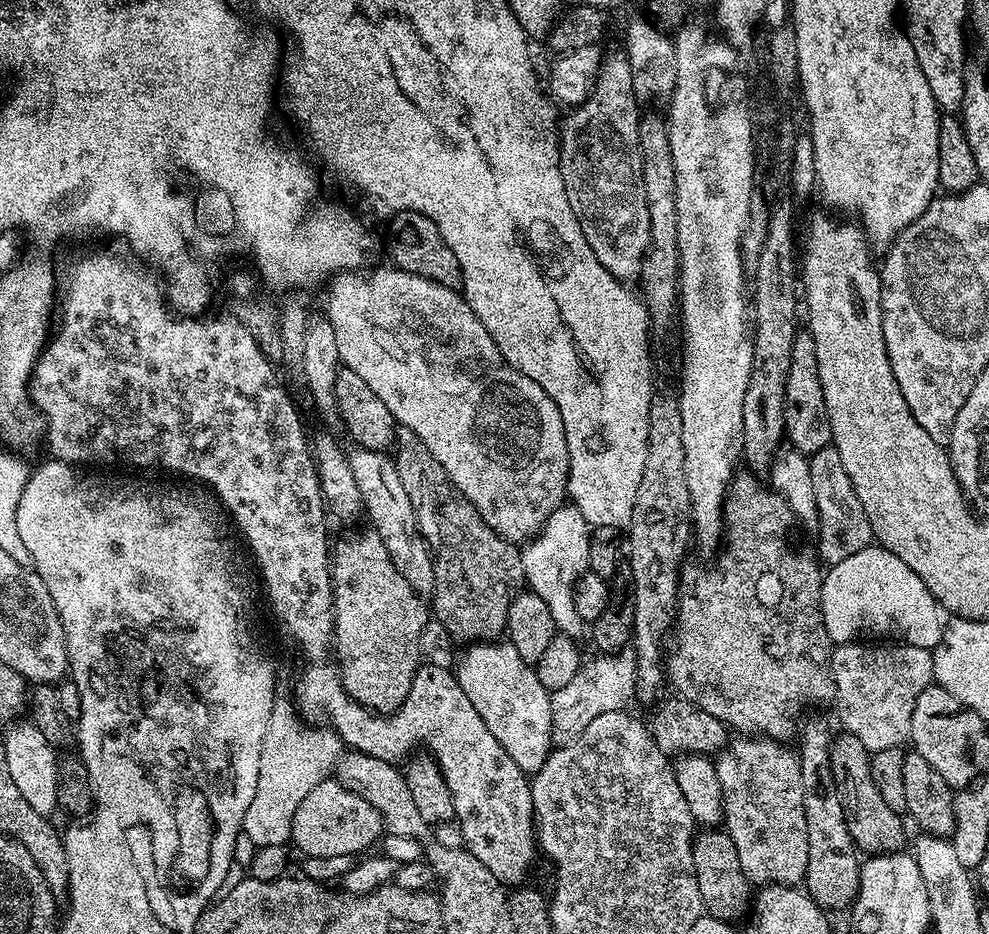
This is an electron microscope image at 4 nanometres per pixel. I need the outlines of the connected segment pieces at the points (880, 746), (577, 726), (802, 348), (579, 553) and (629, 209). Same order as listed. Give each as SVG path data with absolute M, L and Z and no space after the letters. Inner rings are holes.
M903 642L837 644L832 649L832 677L836 683L834 705L840 711L843 731L854 734L854 738L858 738L862 746L866 746L869 754L890 750L901 747L909 739L914 702L918 702L918 694L922 694L922 690L933 683L932 652Z
M625 648L612 655L601 655L594 662L581 665L578 674L569 685L550 694L553 735L564 740L573 740L600 714L625 709L636 691L635 651Z
M807 330L797 331L792 343L790 370L786 374L784 395L784 431L786 440L796 451L811 454L832 444L830 418L826 414L826 398L822 394L822 382L818 378L818 358L814 350L814 338Z
M561 506L550 514L550 518L544 524L544 529L540 535L531 542L523 545L520 557L524 567L525 585L538 598L550 606L550 614L554 617L557 629L563 635L573 638L580 638L580 635L587 633L590 628L589 621L578 614L574 606L574 594L576 584L581 576L589 571L588 555L590 554L590 542L592 541L592 532L586 518L575 506Z
M627 55L603 57L596 82L581 104L575 105L568 117L563 117L558 132L560 169L566 186L566 198L570 198L570 210L580 219L582 234L590 244L590 250L621 282L632 282L640 275L644 252L650 242L650 206L646 206L646 186L642 174L640 153L641 105L632 89L632 67Z

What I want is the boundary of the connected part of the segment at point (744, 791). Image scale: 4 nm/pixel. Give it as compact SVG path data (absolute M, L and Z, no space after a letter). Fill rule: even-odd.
M767 738L736 739L740 740L734 741L732 748L725 747L719 753L715 766L724 795L723 823L726 825L728 837L738 850L738 862L742 862L742 870L753 885L799 885L808 875L808 823L797 753L793 749L791 752L783 743Z

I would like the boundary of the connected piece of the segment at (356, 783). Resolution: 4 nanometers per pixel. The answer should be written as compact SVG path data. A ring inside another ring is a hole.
M348 750L336 764L334 776L346 790L360 795L370 806L376 808L383 820L383 827L389 833L423 841L427 832L430 832L430 825L424 821L422 814L418 814L418 806L414 806L410 786L406 786L406 778L397 765L387 764L382 758Z

